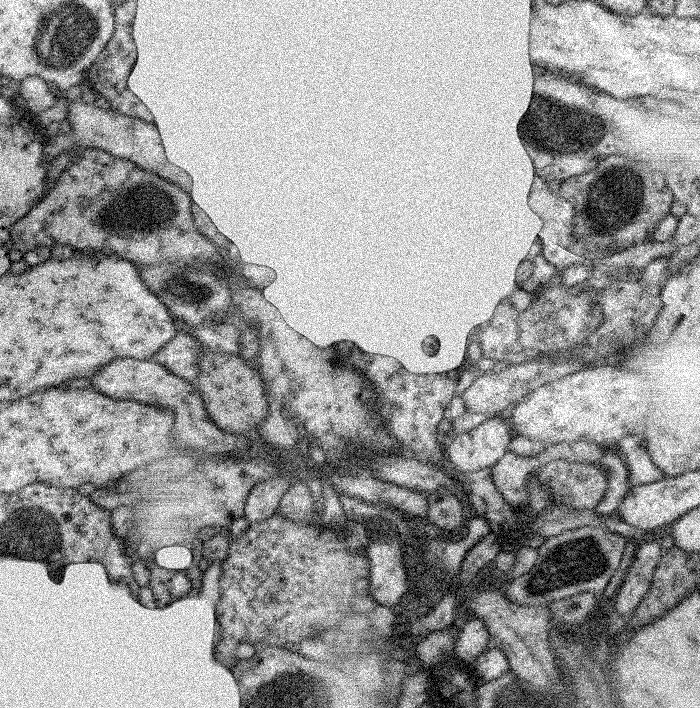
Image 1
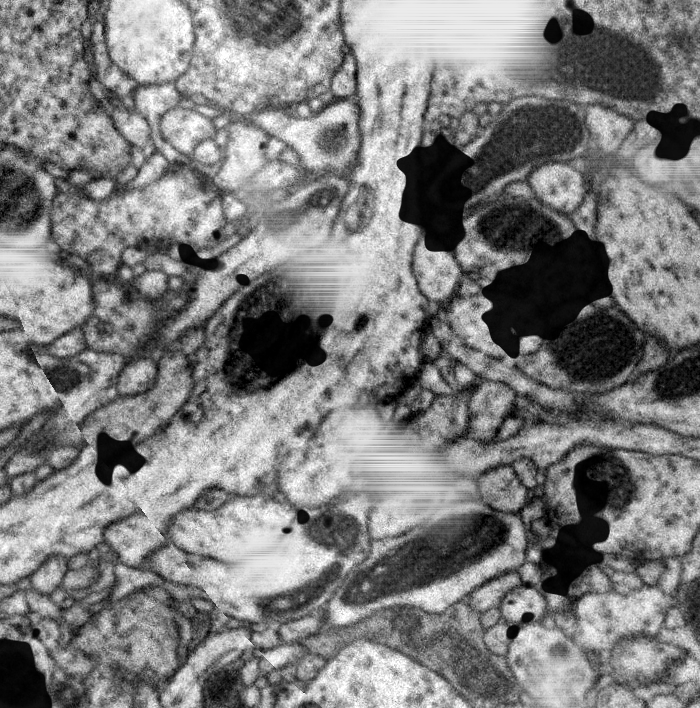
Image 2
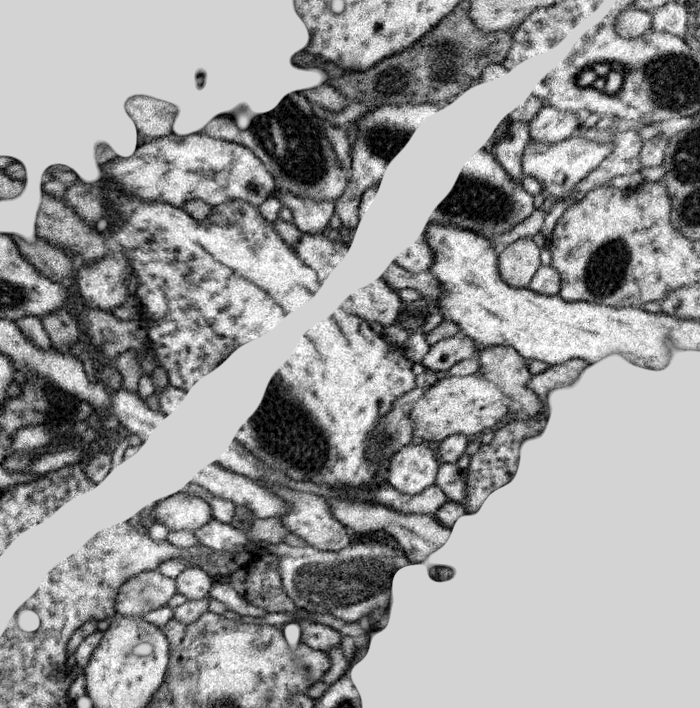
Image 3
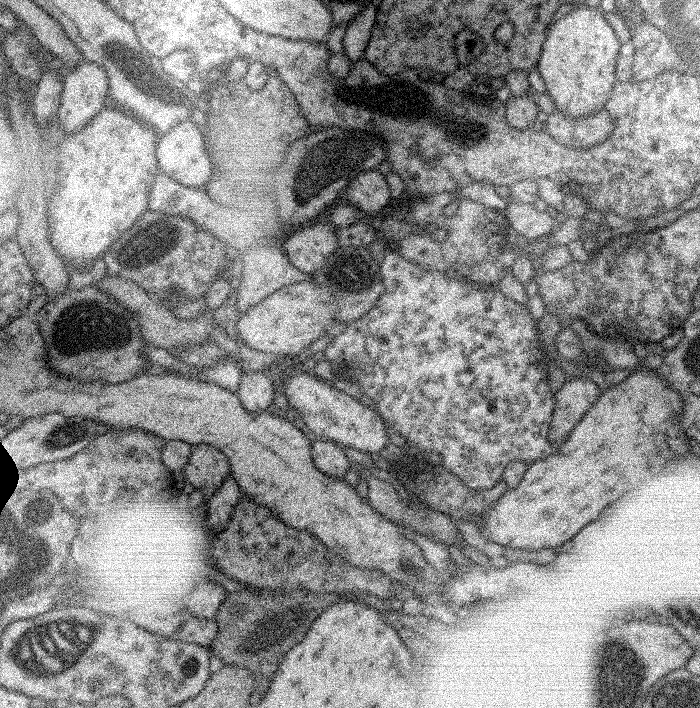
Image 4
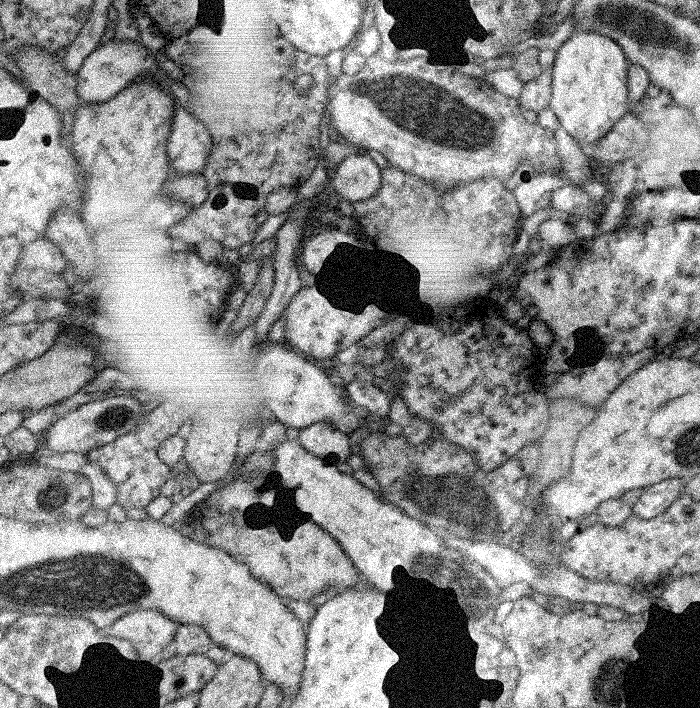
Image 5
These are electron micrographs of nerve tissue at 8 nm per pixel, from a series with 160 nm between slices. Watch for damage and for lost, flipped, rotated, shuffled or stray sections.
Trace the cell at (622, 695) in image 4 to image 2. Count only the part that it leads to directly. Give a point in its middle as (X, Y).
(133, 643)

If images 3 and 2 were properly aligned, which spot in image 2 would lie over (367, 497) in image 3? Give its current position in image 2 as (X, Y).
(369, 239)

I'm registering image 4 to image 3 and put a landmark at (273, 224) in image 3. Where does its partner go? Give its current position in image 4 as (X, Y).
(433, 475)

